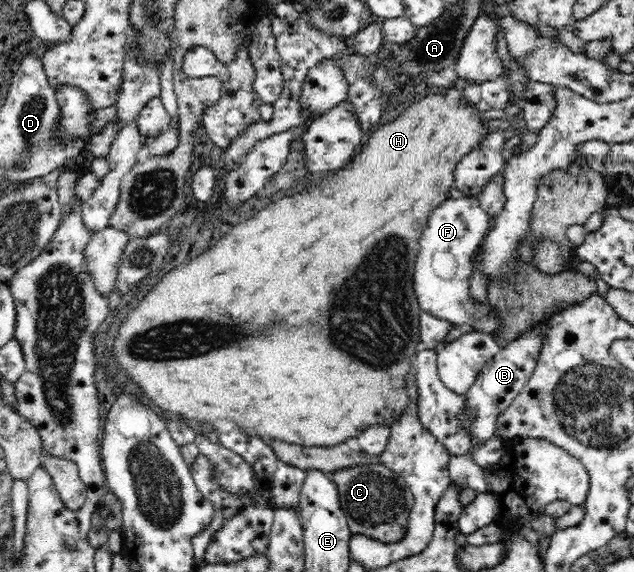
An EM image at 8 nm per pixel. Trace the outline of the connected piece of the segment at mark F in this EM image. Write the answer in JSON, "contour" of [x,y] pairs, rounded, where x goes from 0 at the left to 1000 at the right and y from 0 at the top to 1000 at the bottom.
{"contour":[[[735,343],[727,348],[707,346],[680,372],[669,404],[661,418],[661,441],[655,455],[655,477],[651,477],[651,502],[655,516],[661,523],[664,540],[685,556],[702,559],[710,568],[737,568],[746,572],[746,579],[774,584],[784,589],[790,575],[790,551],[779,544],[768,528],[749,524],[740,512],[740,488],[746,481],[746,449],[751,437],[763,421],[770,407],[770,390],[774,378],[759,365],[756,351],[749,343]]]}

